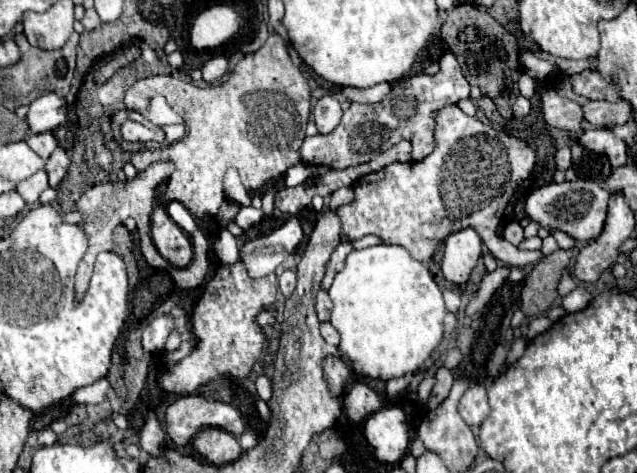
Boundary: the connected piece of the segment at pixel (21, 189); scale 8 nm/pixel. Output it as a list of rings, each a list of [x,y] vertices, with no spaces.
[[[44,170],[36,172],[34,176],[22,180],[22,182],[16,186],[18,194],[24,198],[26,204],[34,204],[34,202],[38,202],[40,194],[42,194],[46,188],[48,188],[48,174],[46,174]]]

